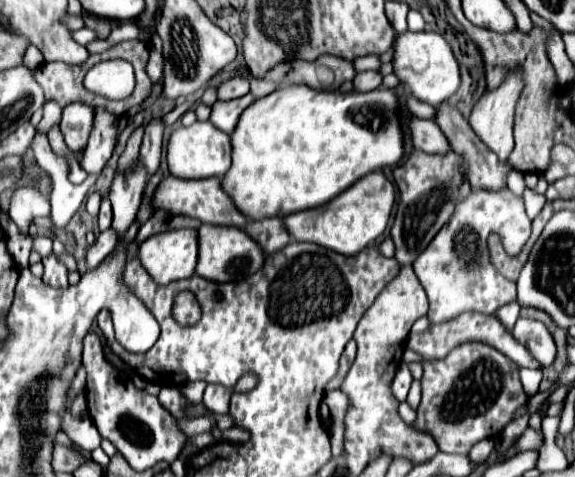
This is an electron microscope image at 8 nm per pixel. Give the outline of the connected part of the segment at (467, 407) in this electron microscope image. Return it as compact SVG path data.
M465 342L453 348L445 358L437 360L425 360L413 350L405 350L403 360L413 360L423 366L423 398L421 406L417 408L417 430L427 430L437 440L437 446L441 452L447 454L469 454L469 450L483 438L495 438L513 418L513 412L527 402L527 396L523 392L521 380L519 380L519 366L511 362L505 354L501 354L497 348L483 344L483 342Z

